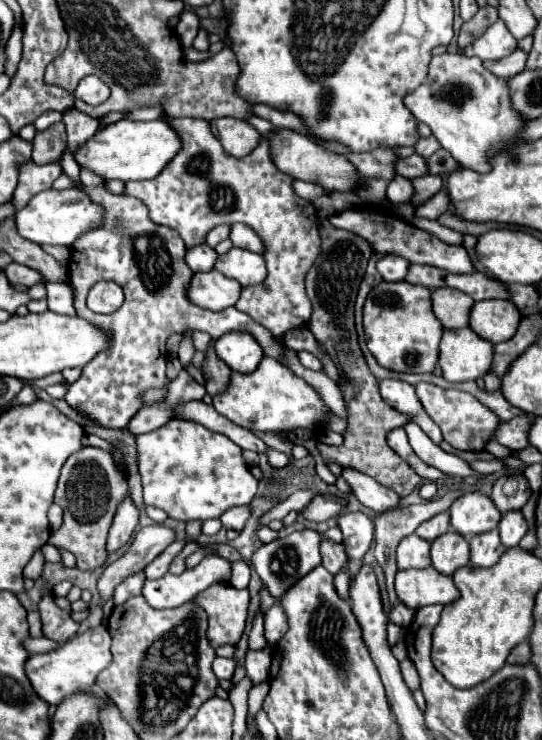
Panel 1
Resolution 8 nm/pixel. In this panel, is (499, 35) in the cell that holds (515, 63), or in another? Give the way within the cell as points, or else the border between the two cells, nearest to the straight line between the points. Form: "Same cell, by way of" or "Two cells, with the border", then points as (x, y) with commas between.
Two cells, with the border (483, 61), (498, 61), (499, 59), (502, 59), (503, 57), (507, 57), (507, 55), (514, 53), (518, 48)

